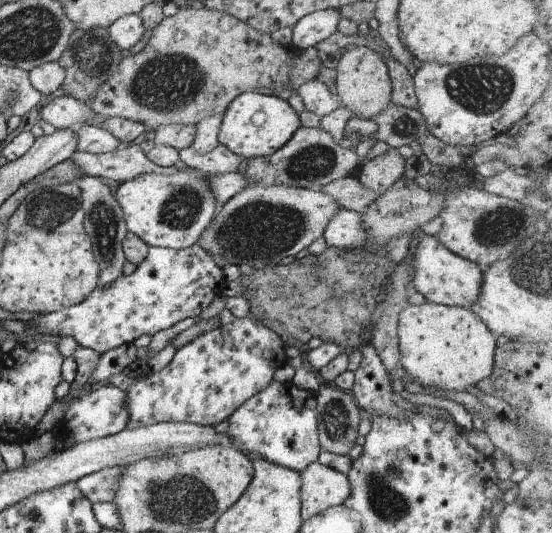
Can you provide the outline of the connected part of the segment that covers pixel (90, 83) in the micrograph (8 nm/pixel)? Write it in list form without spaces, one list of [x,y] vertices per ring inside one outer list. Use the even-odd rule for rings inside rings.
[[[95,28],[94,30],[75,29],[68,48],[59,58],[60,66],[64,69],[64,82],[60,93],[65,96],[83,100],[86,104],[96,96],[98,88],[106,82],[122,62],[122,50],[110,40],[109,29]]]

